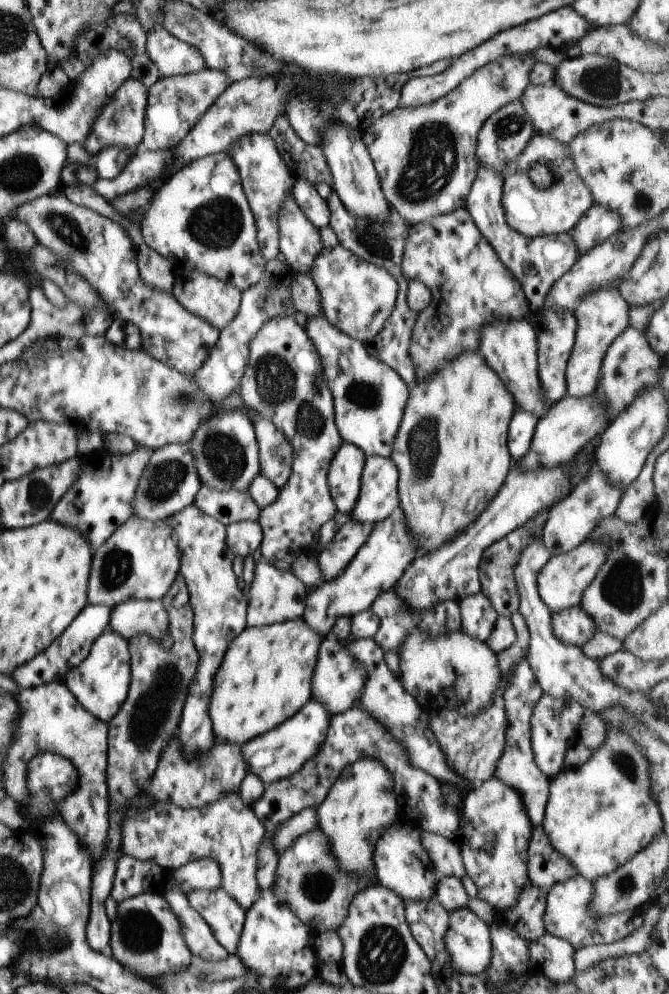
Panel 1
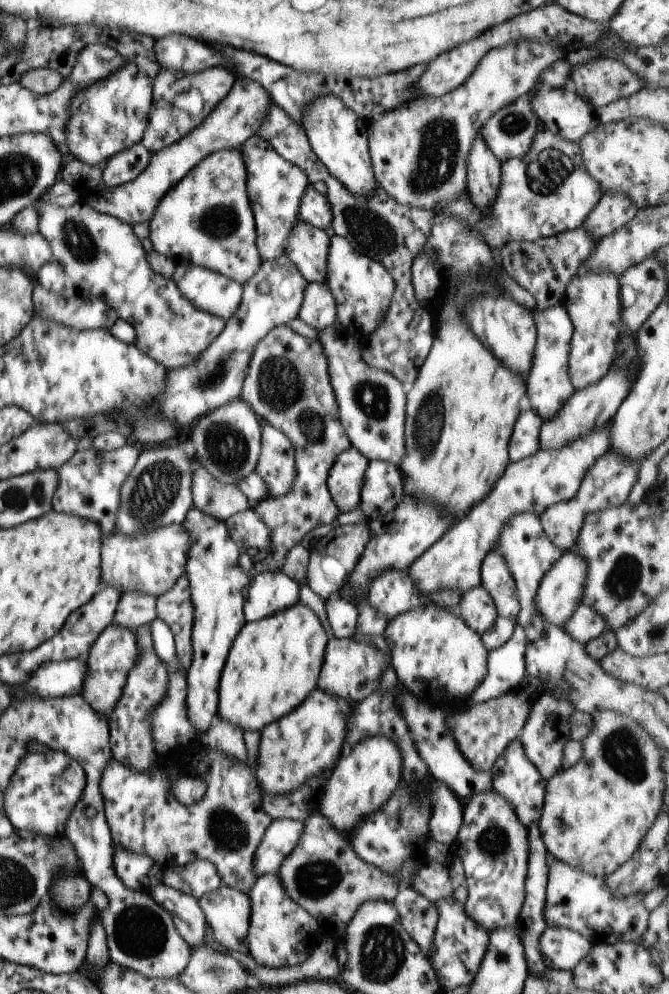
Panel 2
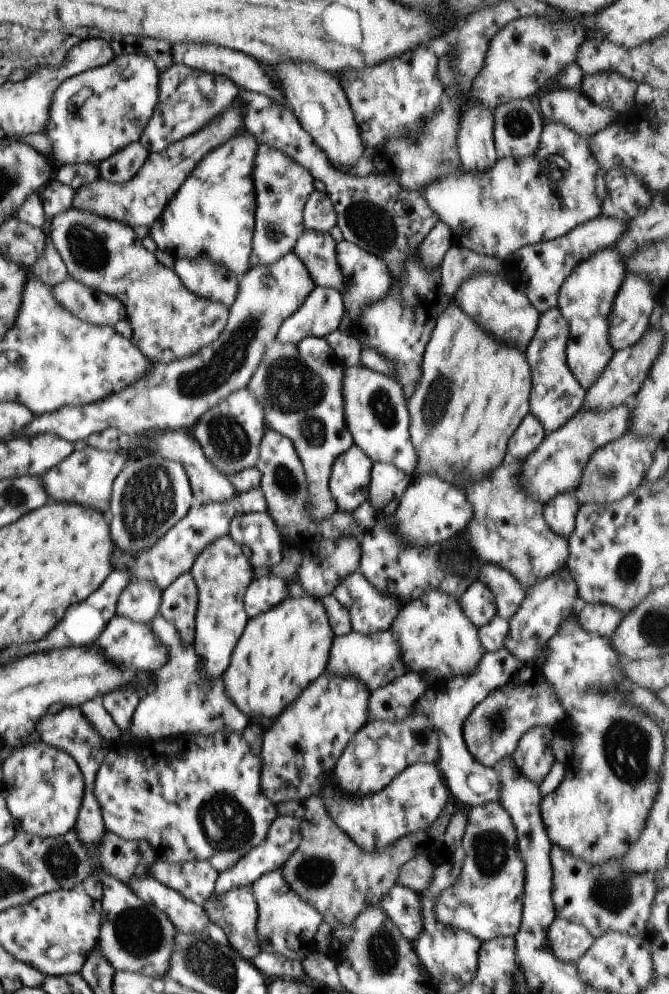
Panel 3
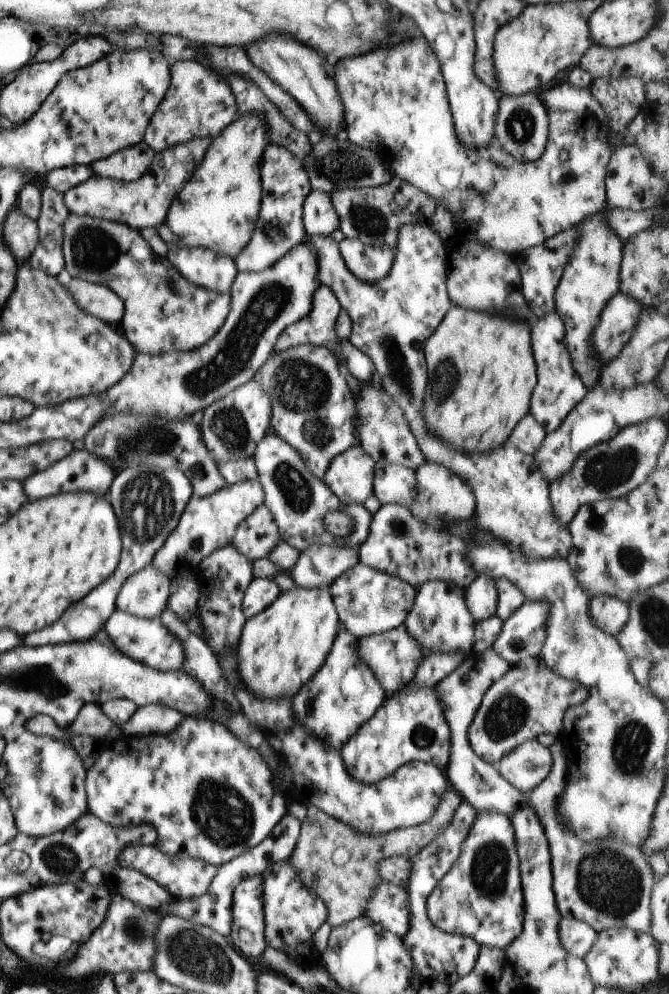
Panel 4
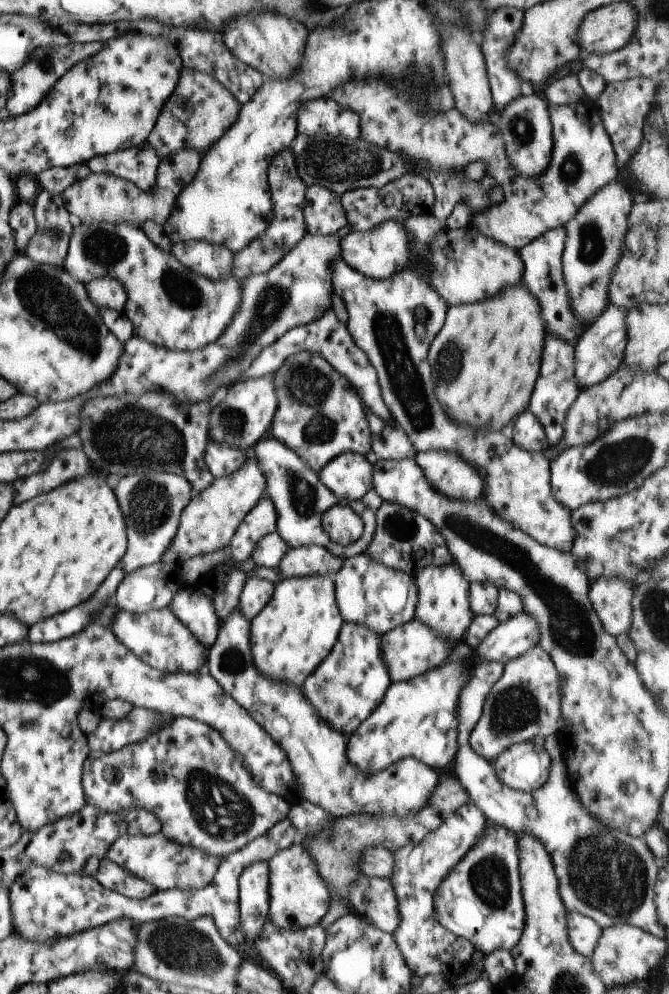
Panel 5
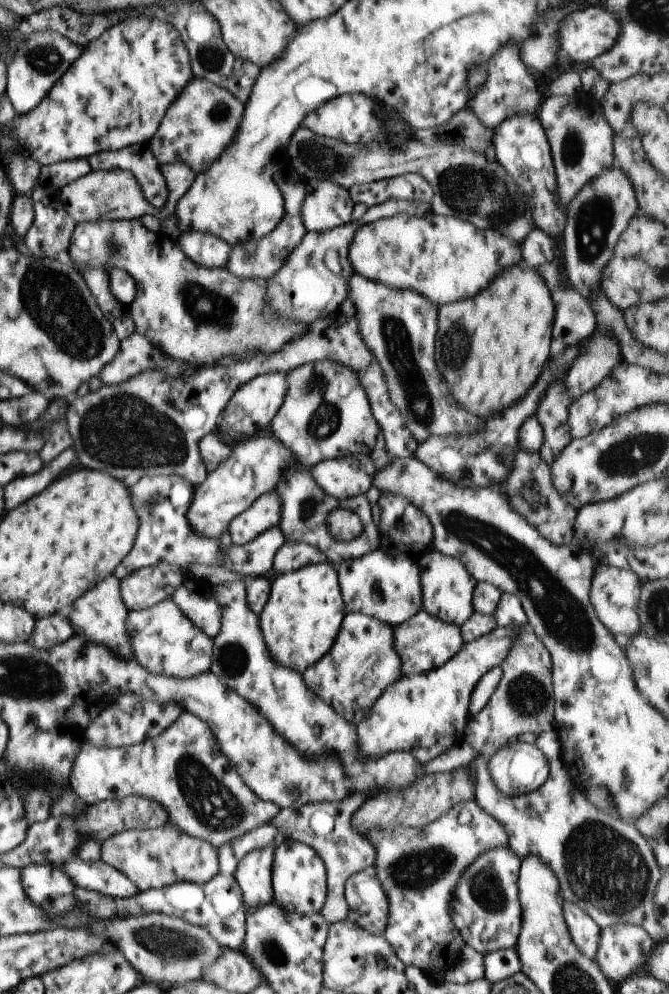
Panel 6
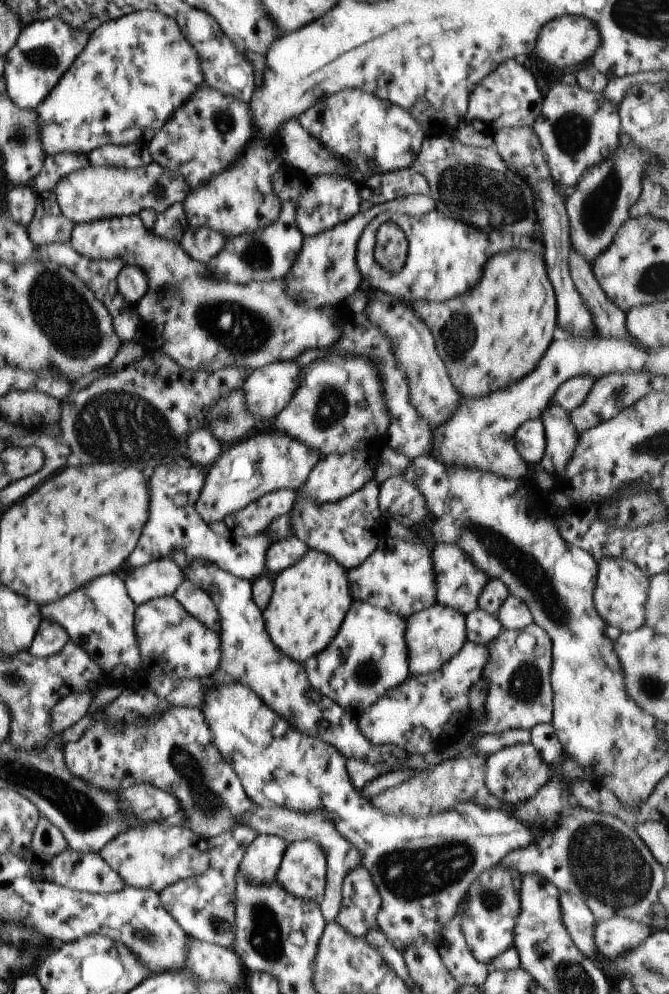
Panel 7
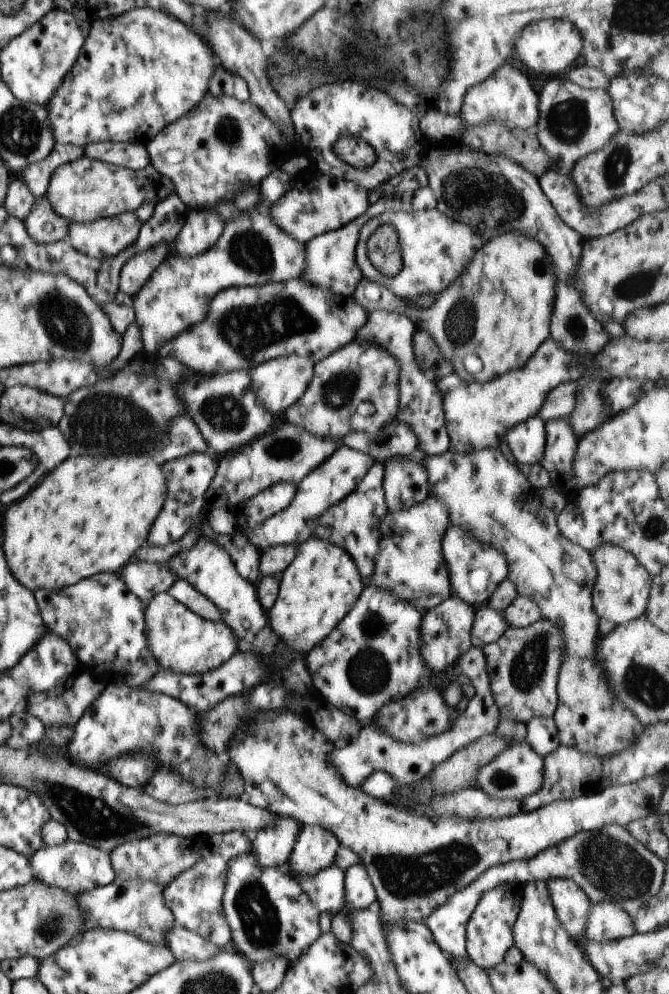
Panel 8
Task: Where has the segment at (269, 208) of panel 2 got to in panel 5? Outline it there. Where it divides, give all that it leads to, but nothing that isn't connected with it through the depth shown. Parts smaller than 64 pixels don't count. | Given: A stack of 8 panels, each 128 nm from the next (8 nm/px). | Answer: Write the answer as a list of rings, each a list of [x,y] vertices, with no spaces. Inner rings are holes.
[[[290,149],[281,151],[279,156],[272,159],[268,173],[270,193],[274,204],[271,224],[262,236],[256,238],[249,246],[234,253],[232,273],[240,282],[258,273],[268,272],[284,254],[288,253],[307,234],[303,216],[305,193],[307,187],[297,174],[294,156]]]

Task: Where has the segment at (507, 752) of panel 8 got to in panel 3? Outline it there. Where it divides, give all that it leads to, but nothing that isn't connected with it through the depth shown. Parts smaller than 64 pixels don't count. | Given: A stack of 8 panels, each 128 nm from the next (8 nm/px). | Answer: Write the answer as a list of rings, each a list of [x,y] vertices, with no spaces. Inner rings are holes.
[[[548,726],[530,728],[511,754],[522,776],[530,778],[532,782],[542,782],[556,762],[552,752],[554,733],[555,730]]]

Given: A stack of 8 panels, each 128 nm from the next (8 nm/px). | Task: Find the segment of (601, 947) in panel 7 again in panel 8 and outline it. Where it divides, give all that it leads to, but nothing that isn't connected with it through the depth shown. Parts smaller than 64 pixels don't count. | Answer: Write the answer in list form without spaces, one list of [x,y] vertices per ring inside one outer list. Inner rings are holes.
[[[611,901],[610,903],[600,902],[591,904],[587,924],[585,925],[584,938],[600,943],[616,941],[620,938],[627,938],[635,934],[632,915],[628,915],[617,903]]]

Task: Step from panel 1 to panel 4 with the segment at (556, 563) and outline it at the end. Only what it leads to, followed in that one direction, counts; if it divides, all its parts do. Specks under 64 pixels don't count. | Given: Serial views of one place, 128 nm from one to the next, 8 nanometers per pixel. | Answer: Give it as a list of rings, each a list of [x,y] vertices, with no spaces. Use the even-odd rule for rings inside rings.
[[[525,601],[523,606],[503,622],[491,650],[510,665],[540,656],[548,617],[549,607],[546,602]]]

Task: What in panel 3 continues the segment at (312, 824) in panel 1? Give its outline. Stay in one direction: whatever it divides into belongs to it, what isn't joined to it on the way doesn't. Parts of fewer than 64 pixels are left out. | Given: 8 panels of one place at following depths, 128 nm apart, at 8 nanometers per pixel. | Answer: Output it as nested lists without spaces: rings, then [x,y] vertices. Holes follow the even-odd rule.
[[[278,815],[276,820],[271,824],[268,834],[262,844],[255,846],[238,864],[234,864],[230,870],[221,872],[216,880],[215,894],[224,894],[234,887],[244,885],[250,886],[254,881],[257,881],[261,876],[275,870],[281,870],[286,864],[291,854],[298,848],[301,838],[301,820],[292,818],[292,816]]]

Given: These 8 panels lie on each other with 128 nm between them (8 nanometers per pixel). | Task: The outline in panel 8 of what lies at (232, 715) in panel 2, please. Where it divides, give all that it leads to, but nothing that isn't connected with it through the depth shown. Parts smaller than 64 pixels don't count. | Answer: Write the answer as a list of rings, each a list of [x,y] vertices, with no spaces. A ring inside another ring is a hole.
[[[314,536],[297,546],[294,560],[281,573],[279,580],[280,591],[276,603],[268,612],[269,626],[280,641],[302,654],[309,653],[314,646],[324,641],[324,638],[346,617],[346,614],[350,613],[352,606],[365,588],[365,582],[360,577],[358,568],[348,552],[338,544]]]

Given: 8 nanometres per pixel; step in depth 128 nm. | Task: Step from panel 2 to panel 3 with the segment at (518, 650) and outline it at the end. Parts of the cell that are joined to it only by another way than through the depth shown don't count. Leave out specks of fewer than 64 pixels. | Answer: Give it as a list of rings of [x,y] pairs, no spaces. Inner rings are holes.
[[[502,647],[500,650],[485,651],[474,674],[462,674],[448,682],[439,683],[439,687],[429,687],[416,700],[413,707],[422,712],[432,728],[438,734],[436,766],[440,771],[450,793],[450,799],[458,806],[478,806],[486,802],[498,802],[500,798],[500,780],[492,767],[485,767],[470,754],[464,742],[464,722],[468,715],[489,694],[502,688],[524,666],[518,658]]]

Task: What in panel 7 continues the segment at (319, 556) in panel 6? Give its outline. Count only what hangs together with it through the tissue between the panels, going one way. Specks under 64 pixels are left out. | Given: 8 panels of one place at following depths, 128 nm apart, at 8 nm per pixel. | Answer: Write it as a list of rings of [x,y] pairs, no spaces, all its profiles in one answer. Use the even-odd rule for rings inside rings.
[[[295,535],[286,539],[272,542],[266,552],[266,574],[282,573],[286,568],[296,565],[310,548],[306,542],[299,540]]]

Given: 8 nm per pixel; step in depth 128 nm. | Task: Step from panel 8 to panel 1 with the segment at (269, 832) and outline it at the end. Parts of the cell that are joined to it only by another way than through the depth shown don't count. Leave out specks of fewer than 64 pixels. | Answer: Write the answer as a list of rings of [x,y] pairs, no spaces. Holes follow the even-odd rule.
[[[222,886],[216,890],[192,890],[186,894],[190,906],[202,916],[212,929],[214,938],[228,951],[236,955],[242,936],[246,911]]]

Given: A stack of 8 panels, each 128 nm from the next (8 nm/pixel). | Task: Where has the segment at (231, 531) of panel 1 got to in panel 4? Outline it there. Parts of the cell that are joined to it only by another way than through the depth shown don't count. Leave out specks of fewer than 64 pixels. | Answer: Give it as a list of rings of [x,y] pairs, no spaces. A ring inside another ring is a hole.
[[[262,504],[236,530],[233,546],[250,562],[268,557],[278,545],[280,534],[270,513]]]

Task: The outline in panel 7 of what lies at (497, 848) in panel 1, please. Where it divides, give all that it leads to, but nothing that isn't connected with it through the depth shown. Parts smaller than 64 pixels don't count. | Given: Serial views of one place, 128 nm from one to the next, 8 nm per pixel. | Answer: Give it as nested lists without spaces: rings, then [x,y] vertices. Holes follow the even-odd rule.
[[[499,864],[495,868],[490,868],[478,876],[478,879],[470,886],[466,896],[464,917],[461,923],[461,930],[464,934],[468,949],[475,960],[489,966],[502,952],[513,946],[514,928],[516,927],[520,915],[520,892],[522,886],[522,876],[515,869],[506,869]]]

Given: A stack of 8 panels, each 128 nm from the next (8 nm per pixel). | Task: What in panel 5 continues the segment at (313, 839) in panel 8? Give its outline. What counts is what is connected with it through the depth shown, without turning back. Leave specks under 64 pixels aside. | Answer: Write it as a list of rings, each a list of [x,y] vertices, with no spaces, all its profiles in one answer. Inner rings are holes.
[[[300,841],[279,851],[267,862],[270,872],[269,917],[280,929],[304,929],[320,923],[328,913],[331,892],[317,870],[317,863]]]

